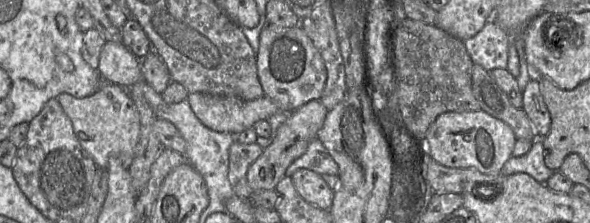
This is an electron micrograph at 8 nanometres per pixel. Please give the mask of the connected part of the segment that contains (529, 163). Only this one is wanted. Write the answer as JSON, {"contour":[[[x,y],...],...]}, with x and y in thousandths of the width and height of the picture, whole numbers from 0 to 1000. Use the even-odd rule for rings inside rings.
{"contour":[[[908,605],[898,673],[888,695],[864,700],[849,753],[847,780],[858,789],[871,776],[892,776],[910,816],[925,821],[941,767],[924,740],[920,614]]]}

